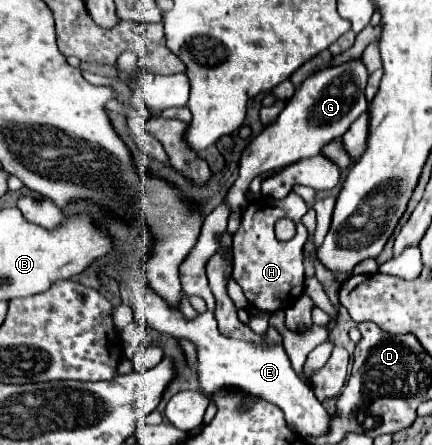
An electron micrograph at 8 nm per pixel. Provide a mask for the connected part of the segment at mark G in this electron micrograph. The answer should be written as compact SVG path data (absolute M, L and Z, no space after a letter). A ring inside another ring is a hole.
M362 60L344 62L336 68L320 70L314 76L306 78L302 86L294 92L294 96L288 100L280 116L268 126L264 126L262 132L254 136L242 152L238 178L224 198L224 202L228 202L230 212L244 210L246 190L256 176L270 170L278 170L282 166L290 166L302 158L312 158L320 154L328 142L344 136L348 132L348 126L368 108L368 102L364 98L366 80L368 74Z

